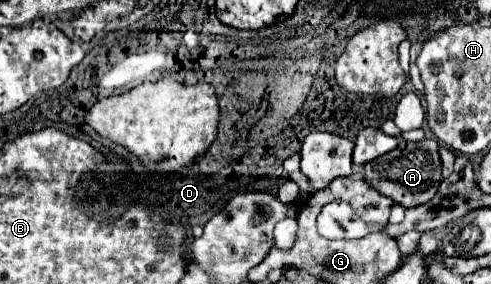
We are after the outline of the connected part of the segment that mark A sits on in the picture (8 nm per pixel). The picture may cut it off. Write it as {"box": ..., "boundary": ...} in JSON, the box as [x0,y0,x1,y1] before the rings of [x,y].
{"box":[360,139,442,207],"boundary":[[[424,139],[418,143],[400,141],[394,151],[384,153],[380,159],[374,159],[360,169],[372,187],[376,187],[382,195],[388,195],[394,203],[402,207],[418,207],[422,203],[428,203],[436,195],[436,189],[442,181],[438,143],[432,139]]]}

